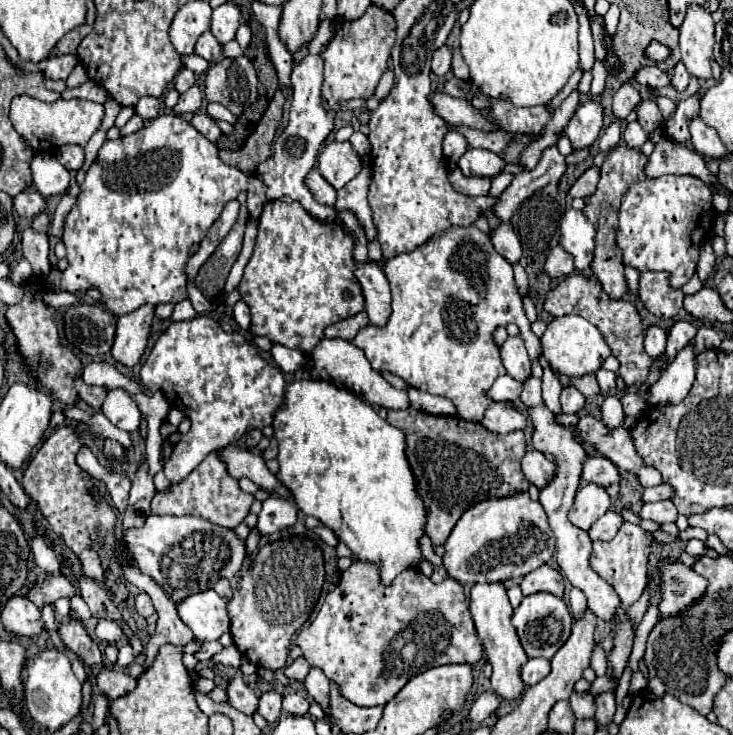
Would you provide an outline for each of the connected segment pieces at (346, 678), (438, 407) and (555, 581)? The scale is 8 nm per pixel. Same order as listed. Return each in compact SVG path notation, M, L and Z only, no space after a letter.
M366 560L354 562L342 572L334 592L326 596L314 622L302 628L296 644L302 648L308 664L322 668L324 674L340 686L342 696L356 706L376 706L388 702L412 676L426 672L428 668L462 662L474 664L482 656L482 644L474 630L460 582L446 578L442 584L430 584L430 578L414 566L400 572L394 578L394 584L384 586L378 576L378 564L366 564Z
M410 388L408 390L410 396L410 404L416 410L428 412L428 414L438 414L438 416L456 416L456 408L452 404L452 400L446 400L444 396L432 396L428 392Z
M544 564L542 568L536 568L534 572L528 572L520 580L520 588L522 588L524 596L534 594L534 592L550 592L550 594L562 598L564 596L564 578L558 570Z

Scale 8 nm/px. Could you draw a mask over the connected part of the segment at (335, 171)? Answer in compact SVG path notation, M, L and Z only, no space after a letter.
M330 142L318 156L320 174L340 190L360 172L360 158L352 150L350 142Z

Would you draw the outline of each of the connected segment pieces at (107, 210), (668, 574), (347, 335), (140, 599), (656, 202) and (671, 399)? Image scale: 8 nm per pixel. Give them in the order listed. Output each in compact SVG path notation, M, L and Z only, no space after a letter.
M164 114L146 122L142 130L130 136L106 140L86 172L76 204L64 222L62 242L68 252L68 268L62 272L62 290L86 292L98 288L104 306L114 316L134 312L142 304L158 306L186 300L188 280L184 268L190 258L190 248L204 240L226 202L234 200L246 188L246 178L238 168L224 164L218 158L218 146L208 142L182 116Z
M660 558L656 570L656 582L662 592L662 600L658 604L660 618L670 618L686 612L686 608L694 604L702 592L706 592L706 578L698 576L692 566L686 566L678 558Z
M360 312L360 314L356 314L356 316L350 316L350 318L346 318L346 320L340 320L340 322L332 324L332 326L328 326L328 328L326 328L326 336L328 336L328 338L354 340L354 336L358 334L358 330L364 328L364 326L368 326L368 322L370 322L370 320L368 320L366 312Z
M140 592L136 598L134 598L134 608L136 608L136 612L140 614L140 616L150 616L150 614L154 614L154 606L152 606L152 600L150 600L150 596L146 596L146 592Z
M658 176L646 178L630 186L622 198L618 248L622 250L624 264L642 270L666 270L672 274L670 284L682 288L696 272L700 244L712 230L716 210L712 206L712 190L694 176Z
M694 342L686 344L682 352L668 364L666 372L660 376L660 380L650 386L650 406L662 406L662 404L676 404L680 402L692 388L694 382Z

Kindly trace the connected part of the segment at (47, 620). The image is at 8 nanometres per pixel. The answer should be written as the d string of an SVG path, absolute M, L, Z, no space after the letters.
M44 604L42 606L42 620L46 624L46 630L48 630L48 636L52 640L52 644L62 650L62 652L68 652L68 648L62 644L62 638L58 636L58 624L56 624L56 614L54 614L54 608L50 604Z

